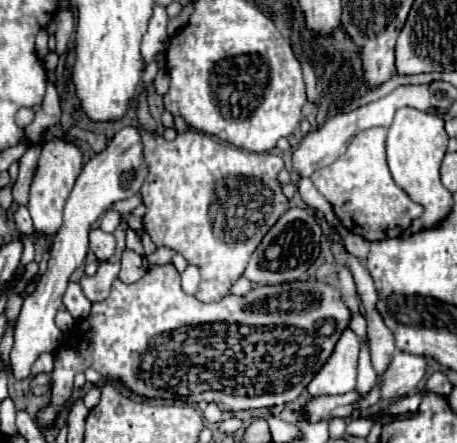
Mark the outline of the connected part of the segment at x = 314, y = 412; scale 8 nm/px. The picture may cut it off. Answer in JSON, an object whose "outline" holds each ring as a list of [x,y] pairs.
{"outline":[[[352,390],[348,394],[342,396],[318,396],[306,402],[306,406],[302,408],[302,412],[306,412],[310,422],[318,422],[318,420],[326,420],[328,414],[336,408],[336,406],[344,406],[344,404],[352,404],[358,400],[358,394]]]}

